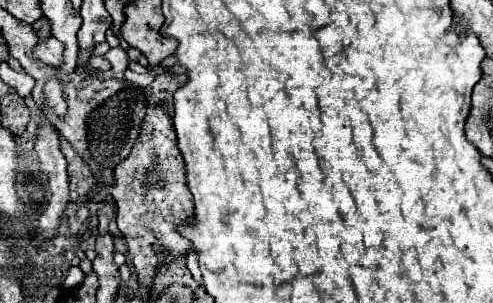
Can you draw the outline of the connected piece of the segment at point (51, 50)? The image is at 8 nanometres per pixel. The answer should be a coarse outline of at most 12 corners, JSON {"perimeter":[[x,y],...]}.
{"perimeter":[[58,39],[40,41],[34,57],[44,63],[60,63],[64,45]]}

